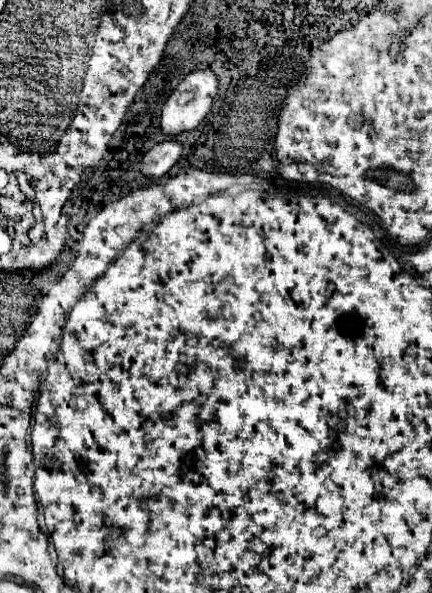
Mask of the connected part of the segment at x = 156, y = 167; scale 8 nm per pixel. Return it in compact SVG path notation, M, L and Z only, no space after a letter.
M176 141L158 143L142 157L140 173L144 173L146 177L162 177L180 159L180 153L182 153L182 145Z

